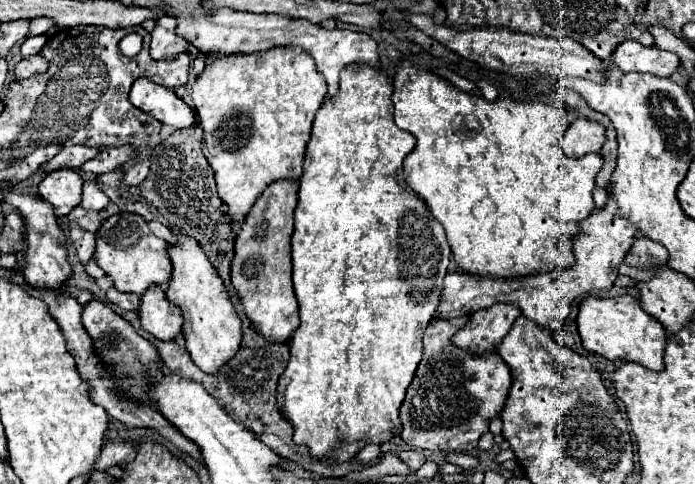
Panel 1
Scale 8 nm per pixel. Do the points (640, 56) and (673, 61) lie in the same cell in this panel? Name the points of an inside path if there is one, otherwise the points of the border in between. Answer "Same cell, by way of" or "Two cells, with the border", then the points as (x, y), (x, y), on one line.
Same cell, by way of (654, 65)

